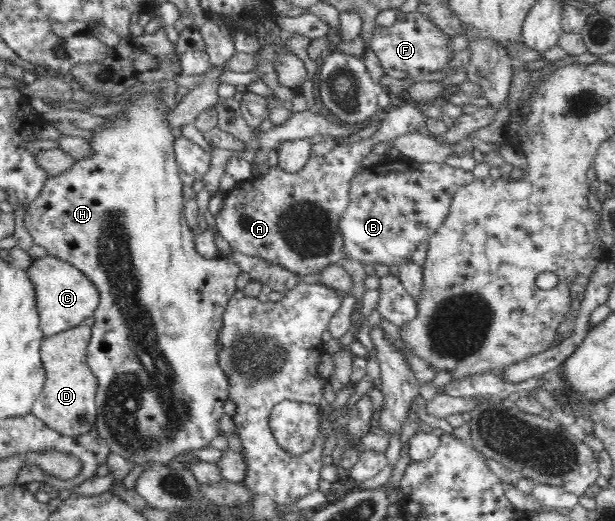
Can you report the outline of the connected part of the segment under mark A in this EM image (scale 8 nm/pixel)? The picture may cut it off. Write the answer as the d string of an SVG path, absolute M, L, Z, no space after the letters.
M409 104L388 109L387 118L370 138L348 146L336 146L325 156L315 156L299 172L286 172L280 166L273 166L269 174L251 177L237 183L224 197L223 206L216 214L215 222L219 236L228 242L233 251L246 256L261 258L270 264L277 264L297 275L320 274L331 264L339 263L346 257L344 240L339 231L339 220L349 206L350 191L357 169L363 166L363 160L372 153L372 147L381 142L390 142L399 136L418 133L420 128L427 128L428 118Z

